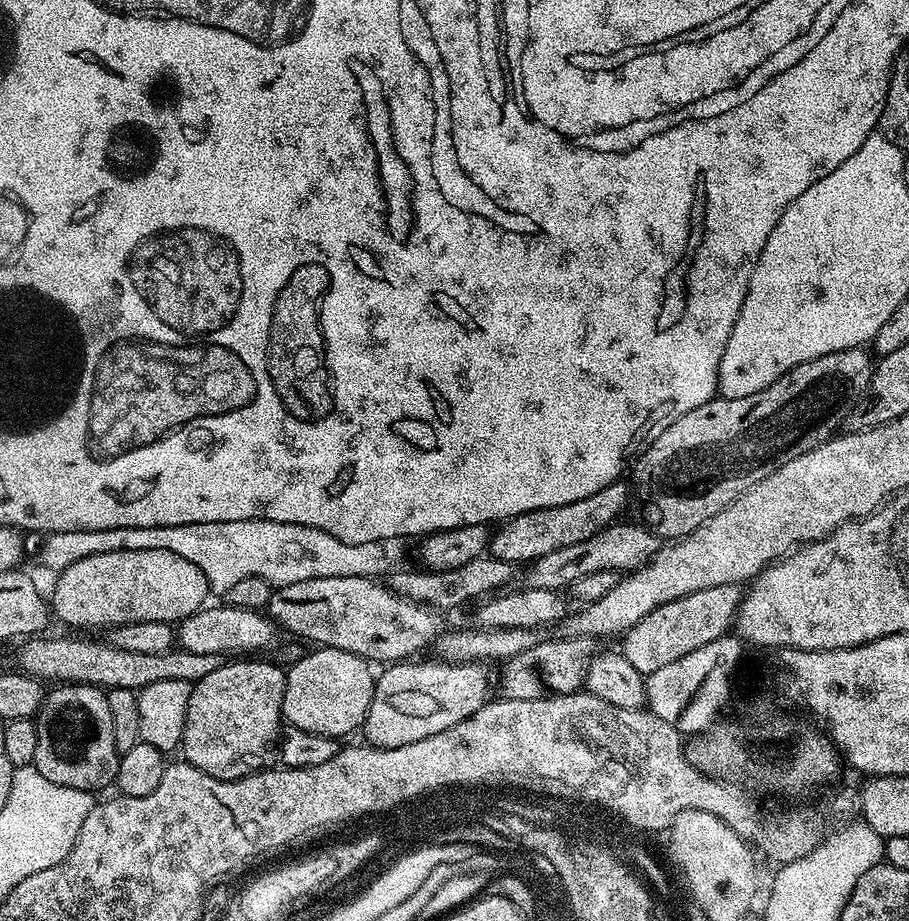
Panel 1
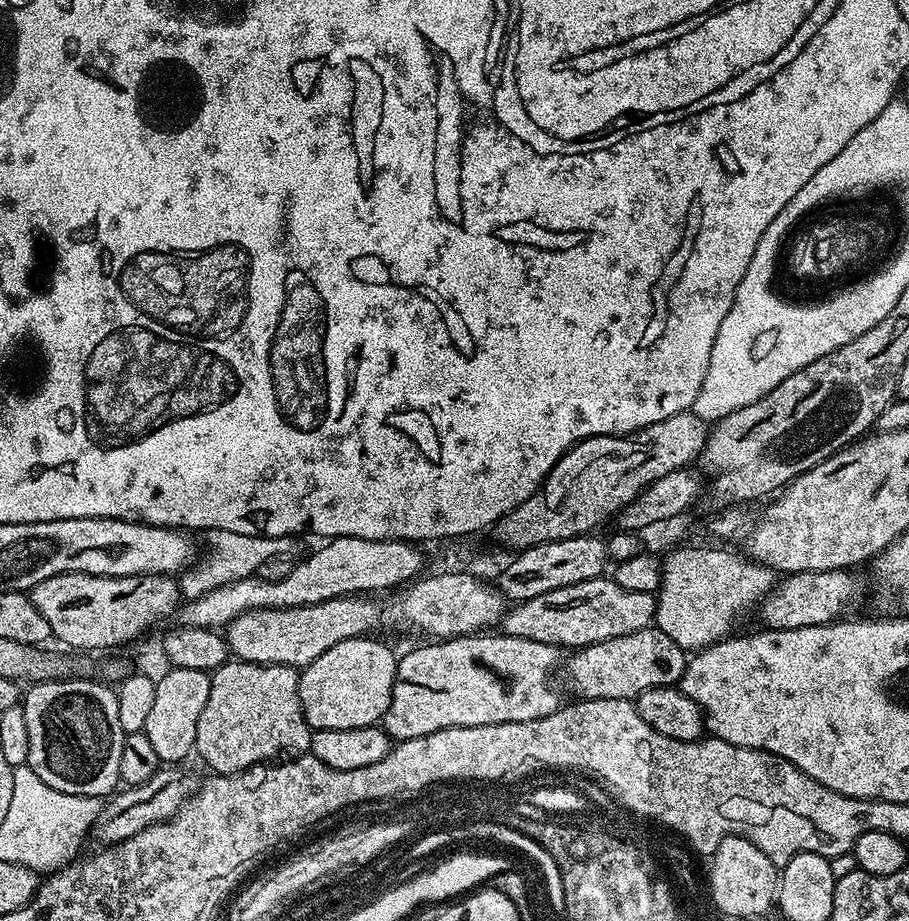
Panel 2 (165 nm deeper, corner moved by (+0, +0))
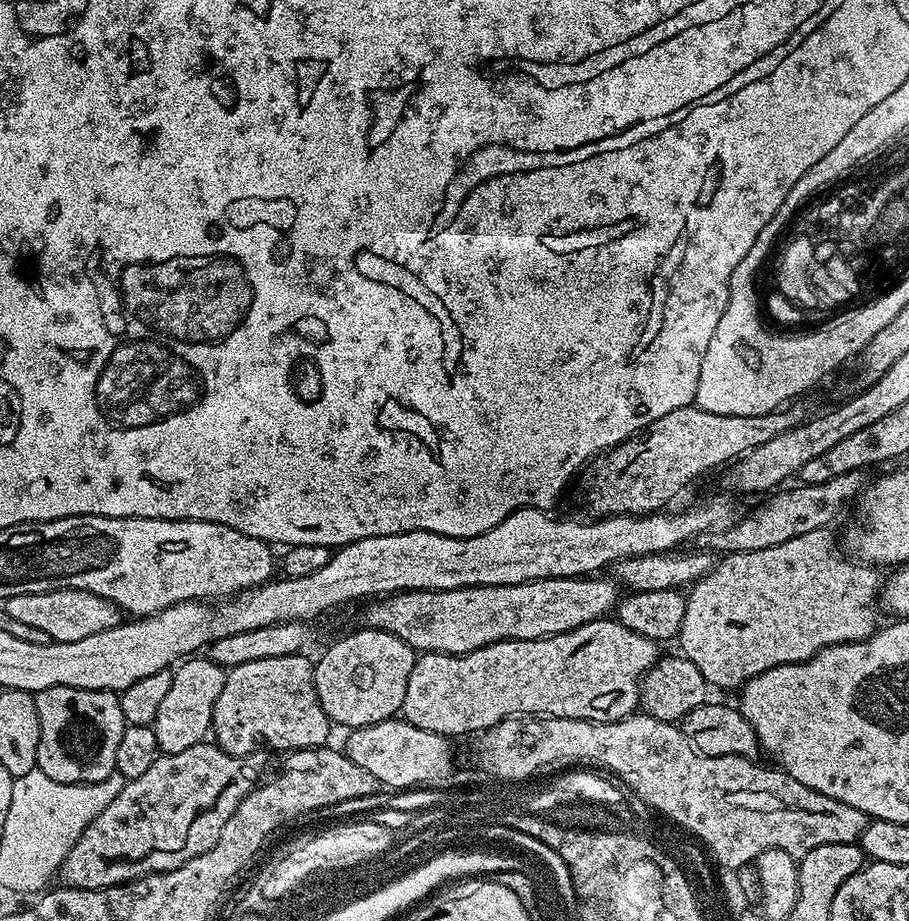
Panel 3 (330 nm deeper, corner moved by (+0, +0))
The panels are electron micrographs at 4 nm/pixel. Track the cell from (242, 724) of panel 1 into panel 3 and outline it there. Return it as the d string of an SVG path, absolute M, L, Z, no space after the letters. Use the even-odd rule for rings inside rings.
M297 654L282 658L258 658L258 662L242 662L242 666L227 669L222 694L218 694L218 702L214 702L210 729L216 747L235 756L251 756L264 750L260 748L277 748L280 754L287 754L299 748L325 747L329 743L330 721L318 702L312 677L313 661L308 661L306 657Z

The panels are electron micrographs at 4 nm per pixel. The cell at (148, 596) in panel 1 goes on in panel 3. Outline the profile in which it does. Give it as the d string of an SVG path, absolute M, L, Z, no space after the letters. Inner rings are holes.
M73 588L14 594L3 601L2 607L10 618L26 626L34 626L34 630L42 630L42 634L46 634L52 642L79 642L81 638L90 638L90 634L102 634L102 630L110 630L122 623L122 613L116 605L98 594Z

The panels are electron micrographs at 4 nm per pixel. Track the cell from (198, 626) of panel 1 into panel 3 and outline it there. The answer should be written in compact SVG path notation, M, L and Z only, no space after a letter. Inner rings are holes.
M604 574L542 578L514 586L397 592L373 599L367 605L369 608L364 612L362 624L402 638L402 642L420 654L441 652L447 656L461 656L503 640L541 640L566 634L578 626L605 619L621 596L615 579L608 577L607 580Z

